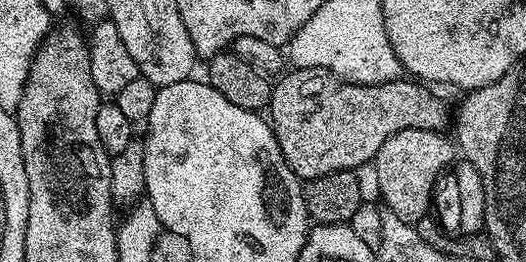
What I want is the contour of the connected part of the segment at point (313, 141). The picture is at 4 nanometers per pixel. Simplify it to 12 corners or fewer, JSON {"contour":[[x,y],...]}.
{"contour":[[293,67],[267,118],[298,179],[361,169],[451,111],[417,81]]}

